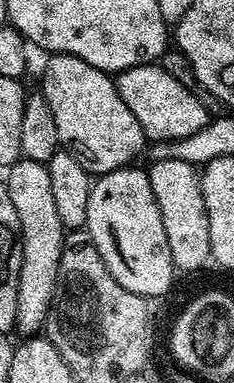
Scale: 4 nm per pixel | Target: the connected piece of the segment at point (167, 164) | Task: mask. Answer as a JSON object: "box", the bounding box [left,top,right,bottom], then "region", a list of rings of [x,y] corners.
{"box":[148,159,211,272],"region":[[[156,159],[149,164],[148,174],[156,205],[160,205],[160,217],[164,221],[164,233],[168,233],[168,249],[172,249],[172,261],[179,272],[198,271],[211,262],[208,237],[208,213],[204,209],[202,180],[197,166],[188,161]]]}

